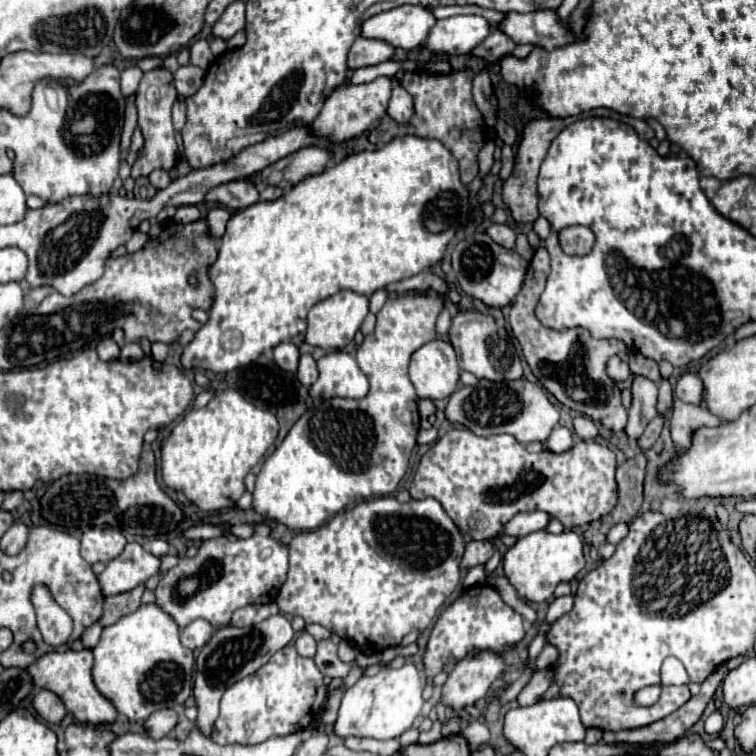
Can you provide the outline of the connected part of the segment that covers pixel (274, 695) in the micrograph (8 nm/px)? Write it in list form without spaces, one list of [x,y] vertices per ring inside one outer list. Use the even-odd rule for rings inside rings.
[[[294,644],[284,646],[262,668],[224,692],[220,716],[214,722],[210,738],[216,744],[258,744],[272,736],[284,736],[306,728],[320,710],[318,688],[322,688],[322,678],[312,658],[302,658]]]

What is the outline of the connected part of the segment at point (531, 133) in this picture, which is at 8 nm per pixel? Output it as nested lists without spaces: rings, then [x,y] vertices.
[[[544,118],[544,120],[532,120],[524,126],[522,130],[522,138],[516,150],[516,164],[512,170],[512,176],[504,182],[504,190],[502,190],[502,200],[504,204],[510,208],[512,218],[520,224],[526,222],[534,222],[538,218],[538,190],[536,190],[536,180],[538,180],[538,170],[540,164],[548,152],[550,142],[560,134],[560,130],[570,124],[574,118]]]

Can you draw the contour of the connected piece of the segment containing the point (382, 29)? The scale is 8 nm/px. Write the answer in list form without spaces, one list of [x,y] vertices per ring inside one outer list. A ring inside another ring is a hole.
[[[398,6],[386,12],[380,12],[362,26],[364,38],[380,38],[394,48],[412,50],[428,38],[430,28],[436,18],[430,8],[424,6]]]

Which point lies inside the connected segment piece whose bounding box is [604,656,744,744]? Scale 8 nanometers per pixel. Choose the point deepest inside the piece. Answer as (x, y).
(669, 729)

